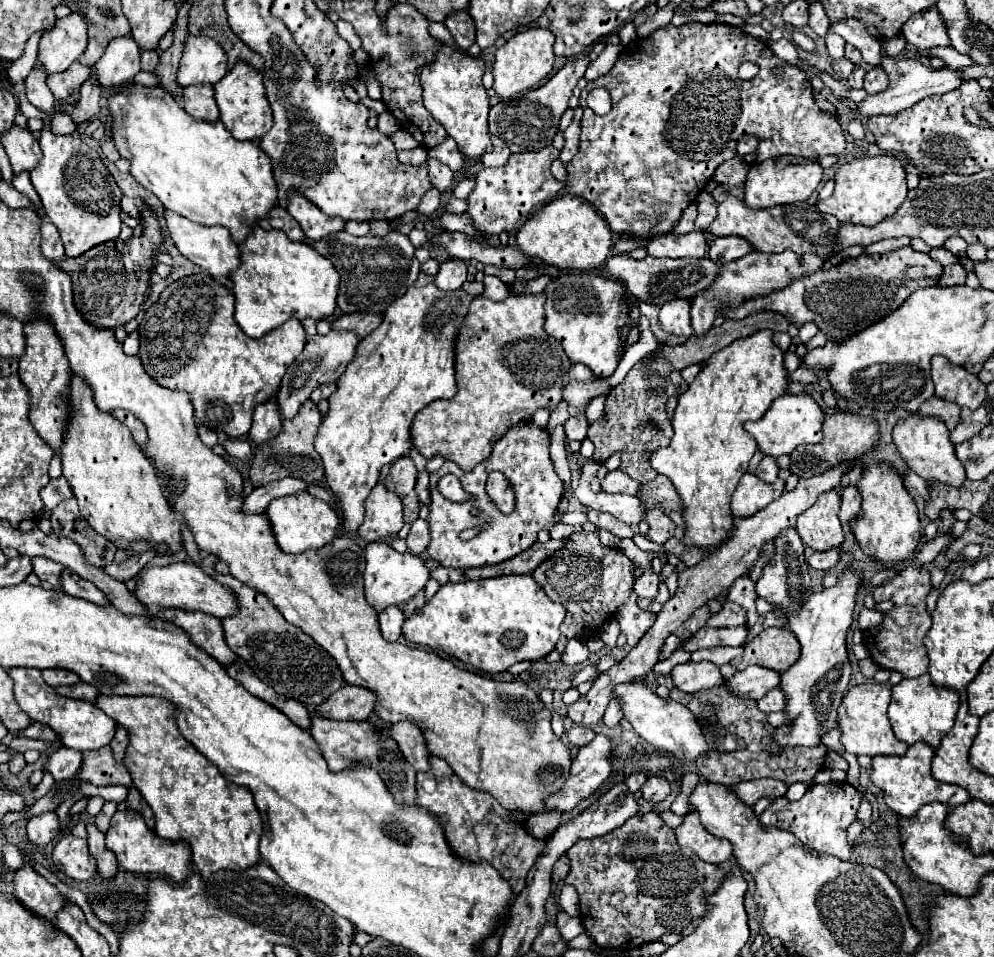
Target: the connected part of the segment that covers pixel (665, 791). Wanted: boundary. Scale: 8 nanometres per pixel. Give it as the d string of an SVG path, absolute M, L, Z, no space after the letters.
M650 775L640 791L642 791L644 799L662 801L670 795L670 781L664 775Z

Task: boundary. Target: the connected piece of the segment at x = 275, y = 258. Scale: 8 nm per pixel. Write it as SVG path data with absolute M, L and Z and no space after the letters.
M256 227L254 233L238 245L240 255L242 255L242 265L232 273L232 281L234 281L234 297L236 297L236 323L240 325L240 329L244 329L246 335L250 337L262 337L268 331L280 327L284 321L288 319L330 319L338 307L336 297L338 297L338 271L334 269L334 265L322 257L316 249L304 245L304 243L296 243L290 241L284 231L264 231L262 227Z

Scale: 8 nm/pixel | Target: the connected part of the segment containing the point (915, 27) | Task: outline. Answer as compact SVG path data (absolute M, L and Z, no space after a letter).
M936 7L912 15L912 19L904 23L902 35L908 43L916 45L920 53L926 53L926 49L936 45L950 45L950 39L942 25L942 17Z

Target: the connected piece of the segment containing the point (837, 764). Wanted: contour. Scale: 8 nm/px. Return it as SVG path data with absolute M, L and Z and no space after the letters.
M829 751L825 761L825 767L830 770L838 769L847 772L849 769L849 764L839 753Z

